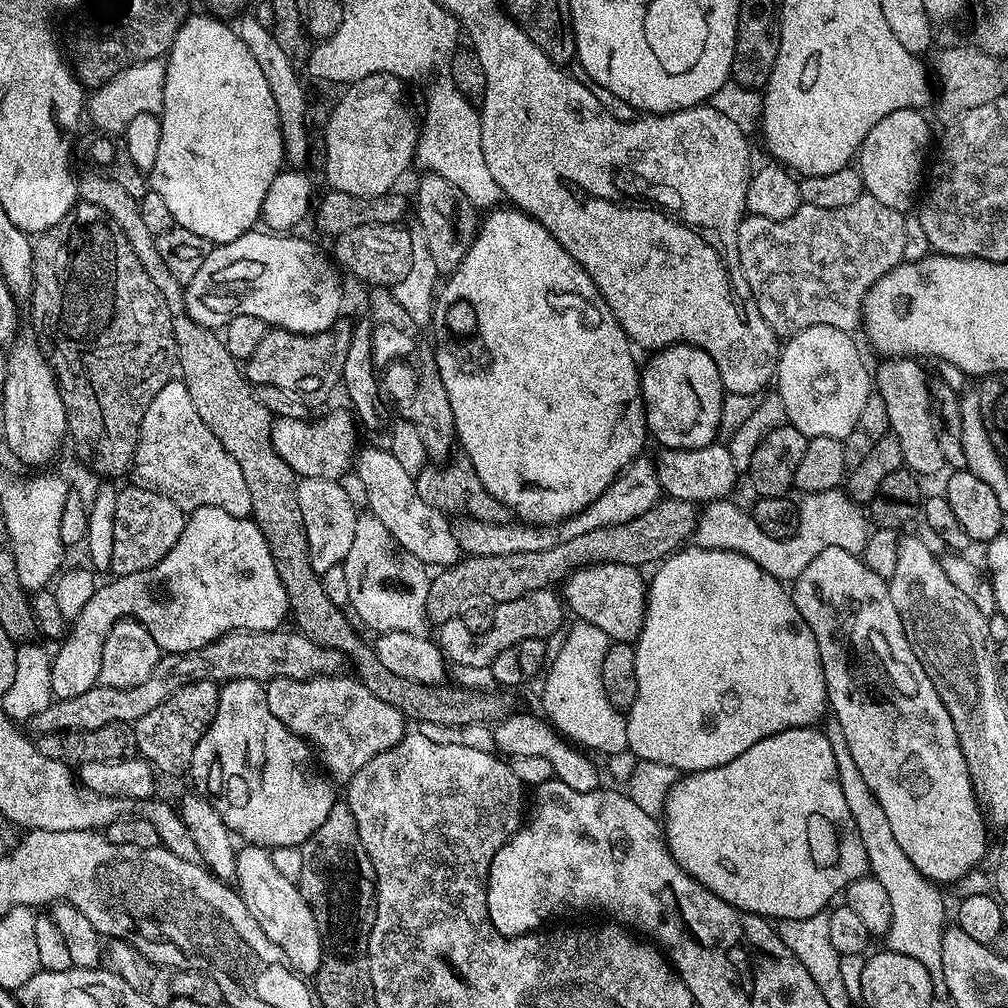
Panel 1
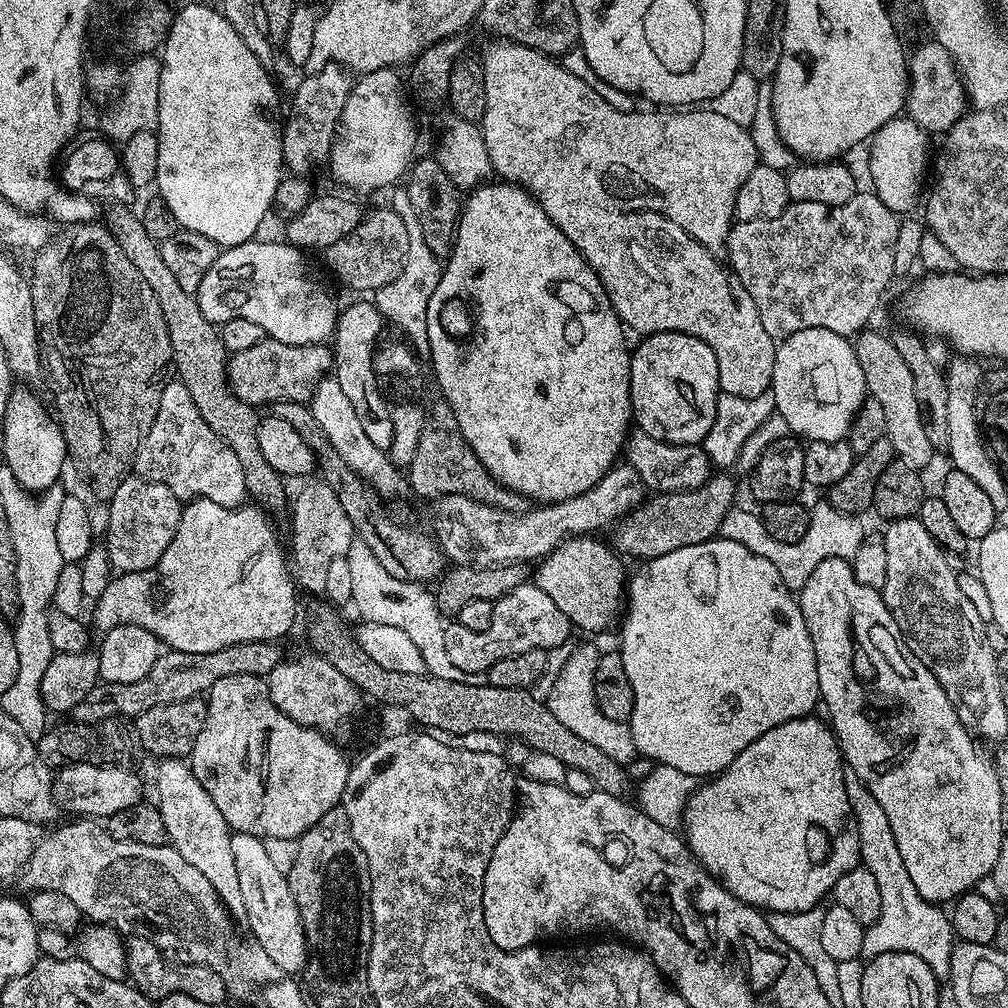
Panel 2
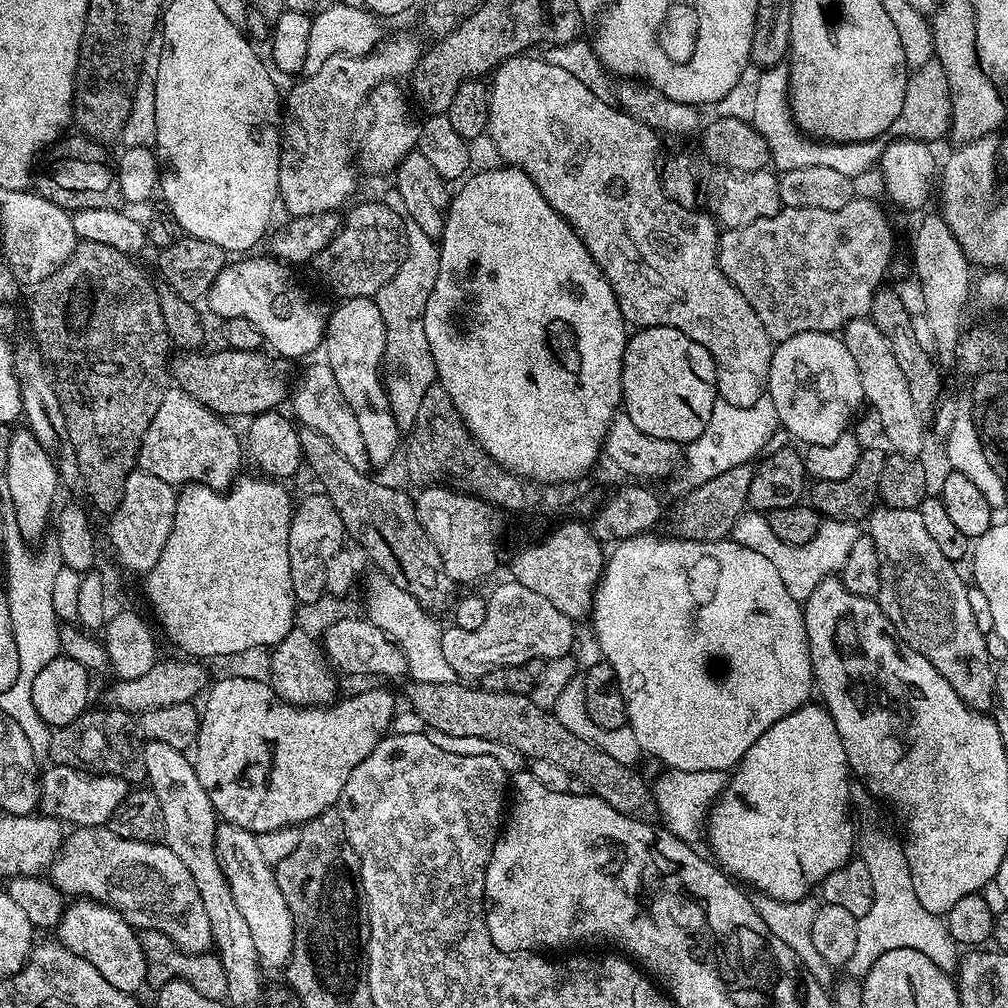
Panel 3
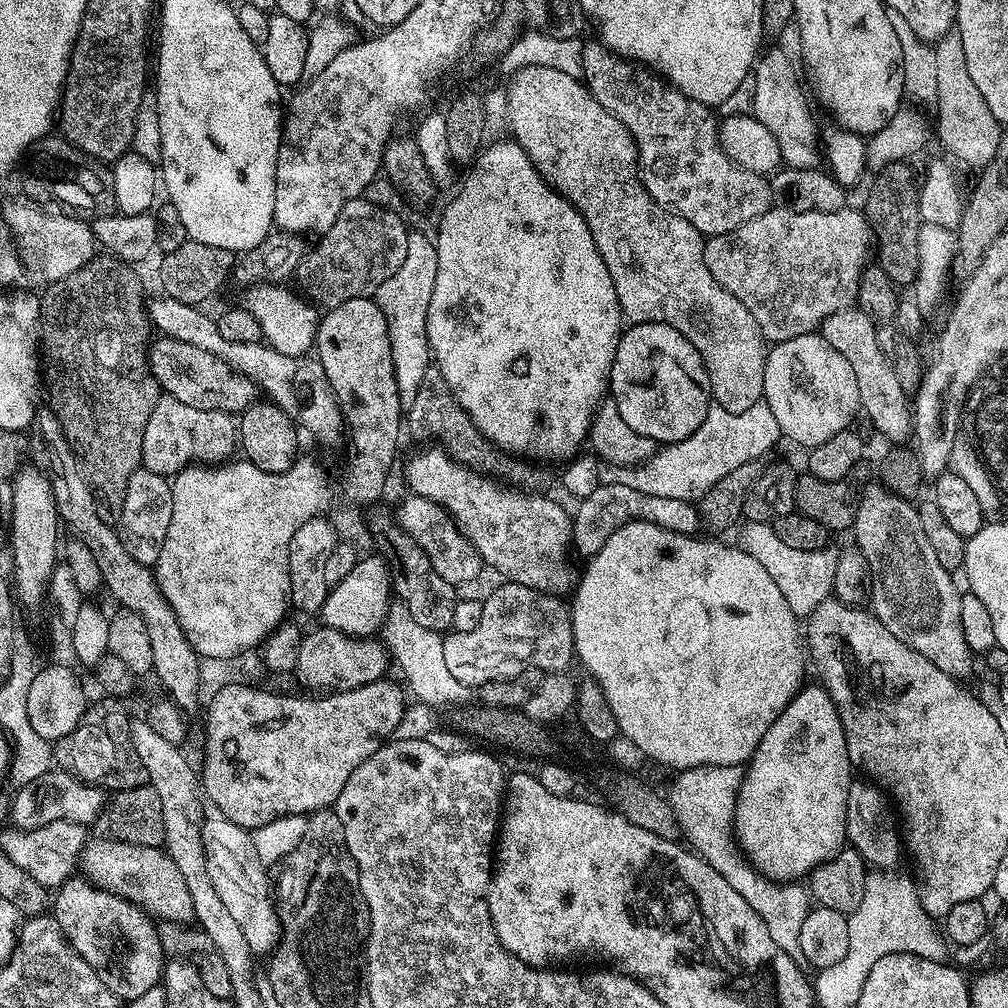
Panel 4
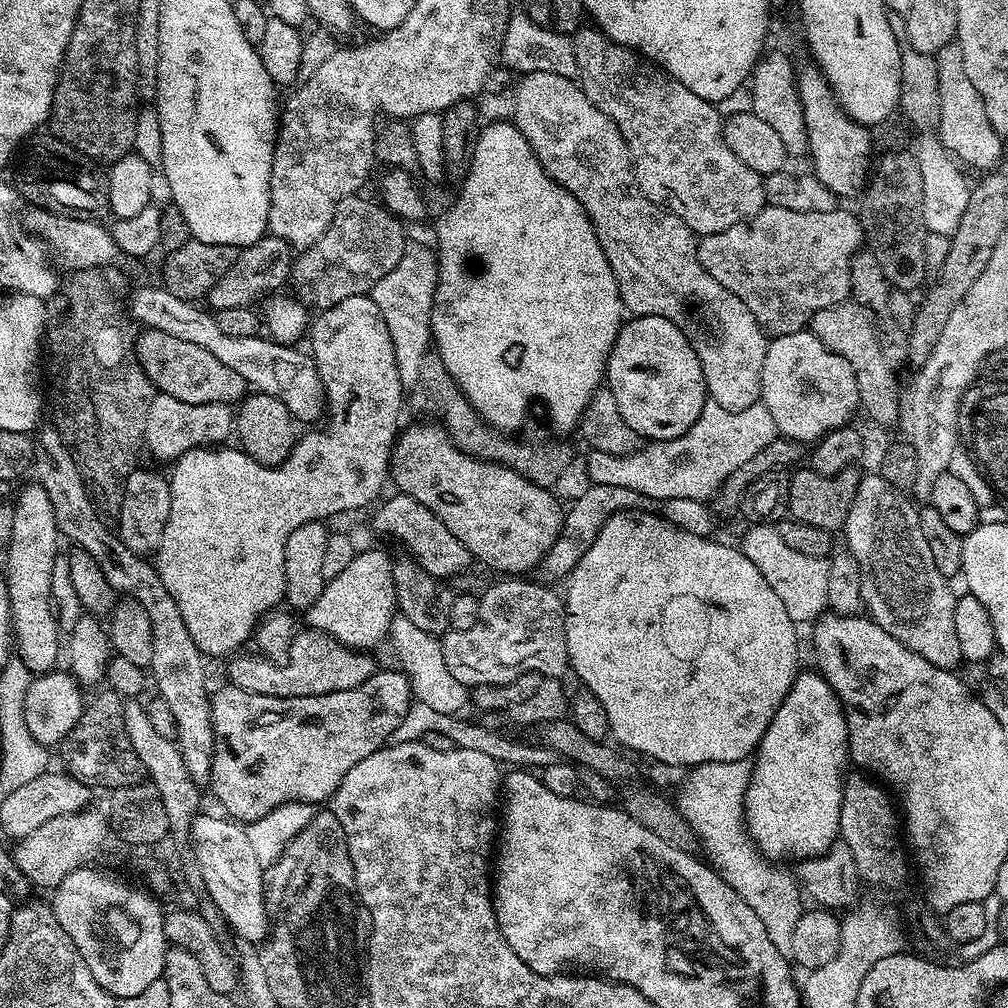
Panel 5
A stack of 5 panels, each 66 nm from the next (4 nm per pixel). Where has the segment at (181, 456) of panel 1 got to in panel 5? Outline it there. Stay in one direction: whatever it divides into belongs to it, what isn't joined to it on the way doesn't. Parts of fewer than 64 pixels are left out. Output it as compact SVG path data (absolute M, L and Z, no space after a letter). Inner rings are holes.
M157 394L150 402L150 414L146 414L146 430L143 447L156 460L175 462L182 454L195 448L220 446L234 432L234 408L230 404L191 404L178 402L178 398L170 398Z

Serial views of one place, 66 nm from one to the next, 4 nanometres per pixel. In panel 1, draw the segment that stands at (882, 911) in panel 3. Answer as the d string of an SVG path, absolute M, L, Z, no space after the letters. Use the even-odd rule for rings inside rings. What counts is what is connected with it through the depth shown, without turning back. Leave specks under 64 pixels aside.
M843 738L833 739L834 754L838 762L838 778L842 782L842 794L846 794L846 806L850 806L850 814L854 814L854 826L858 826L858 834L862 834L862 846L866 846L866 858L868 870L871 875L886 886L890 894L890 906L892 907L892 929L886 937L887 947L893 952L901 952L907 956L913 956L930 974L932 992L941 992L947 997L946 978L942 974L942 942L940 933L946 927L944 921L944 904L940 901L937 885L925 880L924 875L906 858L902 846L894 838L890 831L890 821L878 806L878 798L866 786L862 779L862 770L854 763L854 757L850 755L850 746L846 746Z

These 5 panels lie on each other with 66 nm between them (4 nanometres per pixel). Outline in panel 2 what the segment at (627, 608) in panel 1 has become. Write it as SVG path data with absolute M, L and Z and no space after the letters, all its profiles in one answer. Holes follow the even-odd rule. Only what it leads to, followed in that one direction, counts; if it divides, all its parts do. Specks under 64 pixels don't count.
M592 534L572 536L539 561L536 572L534 568L534 583L546 590L573 626L584 632L604 632L612 623L615 625L626 600L625 561L609 545L608 549L596 539L600 538Z

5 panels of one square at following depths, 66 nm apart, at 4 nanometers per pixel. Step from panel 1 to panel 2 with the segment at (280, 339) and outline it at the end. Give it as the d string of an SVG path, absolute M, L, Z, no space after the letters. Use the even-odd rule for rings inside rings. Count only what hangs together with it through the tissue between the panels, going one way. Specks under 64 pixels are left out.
M271 338L250 346L250 350L233 352L228 358L228 386L242 402L253 406L275 406L284 400L308 402L321 380L333 371L334 352L327 343L290 346Z

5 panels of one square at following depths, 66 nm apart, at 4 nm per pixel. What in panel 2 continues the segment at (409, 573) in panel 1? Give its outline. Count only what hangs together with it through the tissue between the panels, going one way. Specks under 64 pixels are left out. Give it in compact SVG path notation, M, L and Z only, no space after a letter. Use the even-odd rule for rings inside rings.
M353 542L347 558L354 586L351 607L360 611L359 619L370 624L395 626L398 630L403 630L414 642L414 646L418 646L427 675L451 680L465 679L465 672L458 670L458 666L454 666L454 662L446 658L446 617L436 605L435 595L425 585L399 580L386 574L378 558L374 558L372 551L362 543Z

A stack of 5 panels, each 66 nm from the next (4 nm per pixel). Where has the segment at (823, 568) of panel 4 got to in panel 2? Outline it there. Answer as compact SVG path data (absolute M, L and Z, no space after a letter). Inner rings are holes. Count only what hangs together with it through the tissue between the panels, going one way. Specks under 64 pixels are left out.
M820 502L816 509L814 507L811 509L812 521L806 530L806 538L793 544L783 544L778 542L778 538L770 538L766 526L760 523L760 517L755 511L747 512L740 507L734 506L728 511L726 518L722 520L720 536L730 542L742 542L742 546L754 550L754 554L762 554L766 562L774 562L778 574L782 574L782 582L786 582L786 586L793 590L798 590L804 585L806 578L814 574L814 566L826 562L826 558L851 561L855 552L862 546L866 535L866 529L859 524L856 516L846 514L842 510L834 510L834 506L827 502Z

